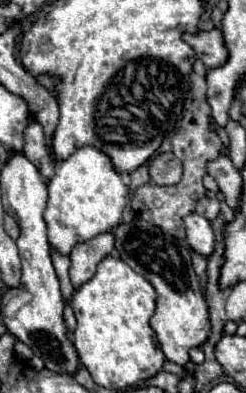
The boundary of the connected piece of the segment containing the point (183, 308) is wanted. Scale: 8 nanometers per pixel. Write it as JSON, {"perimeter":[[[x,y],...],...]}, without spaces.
{"perimeter":[[[134,218],[128,224],[122,222],[112,230],[112,234],[116,236],[114,256],[118,256],[132,270],[142,274],[158,292],[156,312],[150,318],[150,326],[160,340],[166,360],[184,366],[190,360],[188,350],[192,346],[200,346],[210,336],[208,306],[206,300],[202,300],[200,282],[192,268],[192,256],[188,252],[188,246],[142,218]]]}

